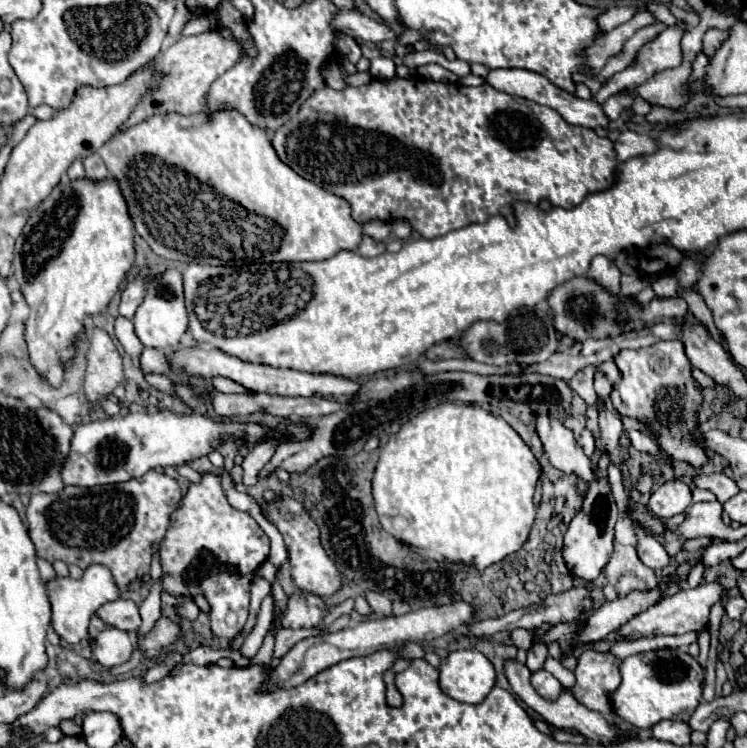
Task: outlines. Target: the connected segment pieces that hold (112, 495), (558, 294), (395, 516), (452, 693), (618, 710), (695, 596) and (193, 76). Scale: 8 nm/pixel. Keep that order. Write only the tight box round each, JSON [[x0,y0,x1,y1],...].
[[26,470,182,592],[548,278,688,342],[372,404,540,570],[438,650,496,704],[608,648,704,728],[618,584,724,640],[122,32,242,128]]

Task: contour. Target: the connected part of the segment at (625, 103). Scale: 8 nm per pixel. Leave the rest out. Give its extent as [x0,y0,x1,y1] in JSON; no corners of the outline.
[602,96,632,120]

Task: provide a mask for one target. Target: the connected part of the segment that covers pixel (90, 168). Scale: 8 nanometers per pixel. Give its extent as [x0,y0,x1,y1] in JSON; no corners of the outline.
[82,154,110,182]

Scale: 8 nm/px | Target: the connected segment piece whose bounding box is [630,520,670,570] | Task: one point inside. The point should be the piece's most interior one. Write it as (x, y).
(651, 552)

